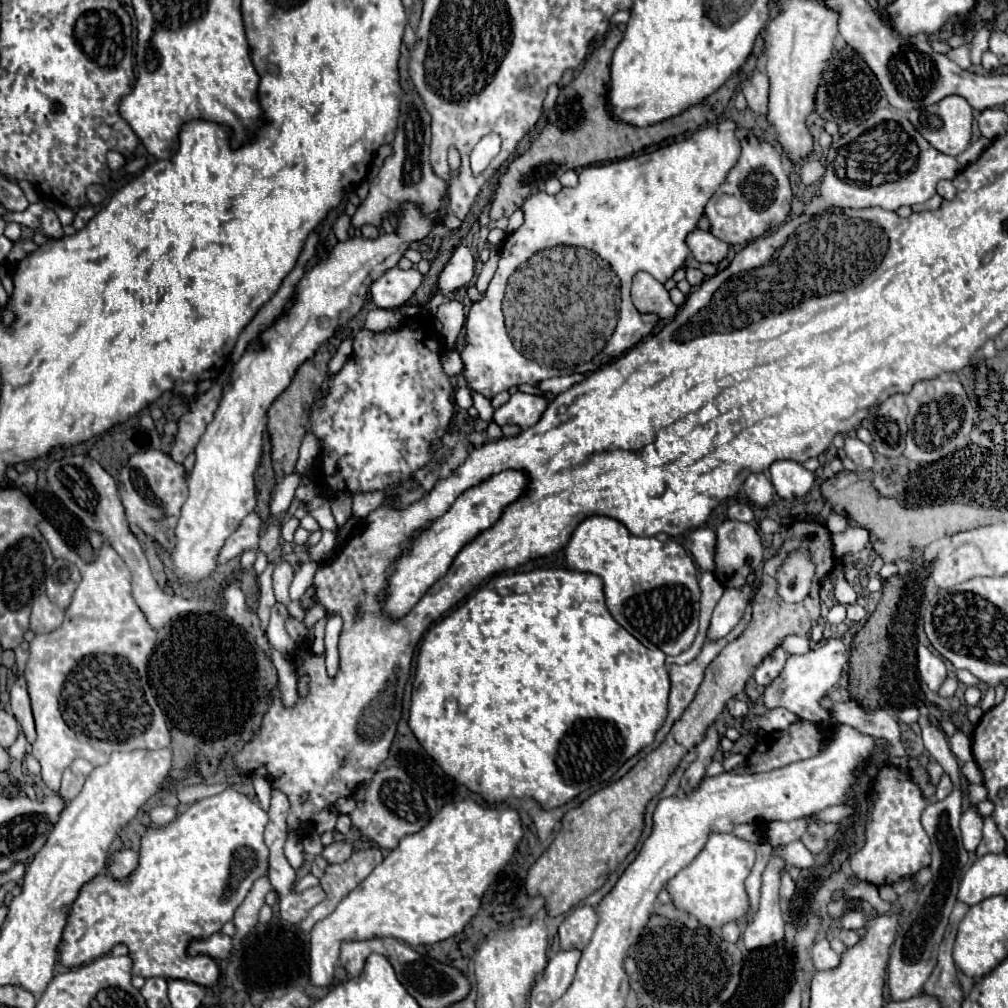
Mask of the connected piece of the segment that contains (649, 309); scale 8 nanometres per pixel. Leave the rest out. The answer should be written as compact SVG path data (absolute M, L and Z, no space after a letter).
M637 272L633 276L631 300L641 314L657 314L661 320L673 318L677 312L665 286L653 280L653 276L649 276L647 272Z

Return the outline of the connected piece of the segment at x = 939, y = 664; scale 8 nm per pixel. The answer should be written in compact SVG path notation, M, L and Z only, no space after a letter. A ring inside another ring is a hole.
M919 646L917 648L917 668L919 668L923 682L931 690L939 690L939 686L943 684L943 680L947 676L947 668L945 668L943 660L935 652L931 652L929 648Z

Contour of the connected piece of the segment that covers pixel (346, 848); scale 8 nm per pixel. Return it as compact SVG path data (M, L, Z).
M341 840L341 842L333 842L333 844L325 846L323 852L321 852L321 856L329 864L337 864L337 862L345 862L351 856L351 852L353 852L353 846L349 842L343 842Z

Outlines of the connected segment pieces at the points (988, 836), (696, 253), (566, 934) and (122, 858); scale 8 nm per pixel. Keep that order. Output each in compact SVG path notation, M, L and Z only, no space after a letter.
M985 818L985 826L983 826L983 840L977 848L977 856L985 856L985 854L1001 854L1005 850L1005 840L1001 836L1001 832L997 832L997 826L993 824L993 818Z
M699 228L689 234L687 244L689 244L691 254L697 262L719 264L729 254L729 244L715 238L711 232L703 232Z
M591 906L575 908L567 914L567 918L559 926L559 942L563 950L583 950L593 936L593 928L597 926L597 914Z
M121 848L107 860L107 864L109 864L109 872L115 878L125 878L129 876L129 872L137 868L137 852L133 852L131 848Z

